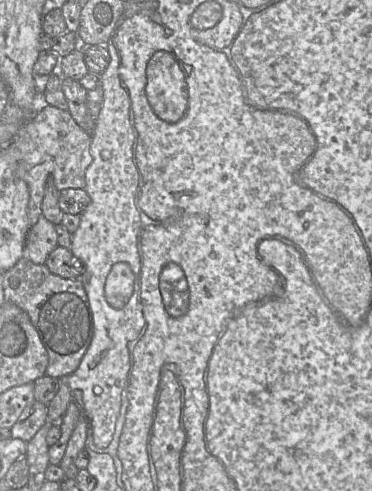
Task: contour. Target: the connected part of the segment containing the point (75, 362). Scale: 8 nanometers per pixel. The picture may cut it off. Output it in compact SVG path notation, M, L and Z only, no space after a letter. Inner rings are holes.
M22 257L3 274L5 302L26 312L37 330L47 354L45 375L53 378L70 376L80 365L93 334L92 313L87 294L79 279L64 279L54 275L44 265Z

